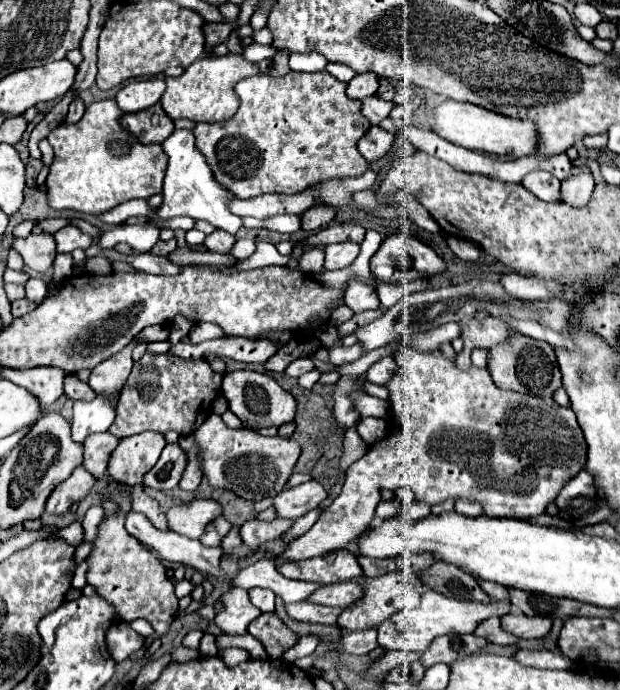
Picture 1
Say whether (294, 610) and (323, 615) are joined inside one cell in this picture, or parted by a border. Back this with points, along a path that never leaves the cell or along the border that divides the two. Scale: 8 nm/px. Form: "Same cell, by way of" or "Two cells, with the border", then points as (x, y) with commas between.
Same cell, by way of (309, 612)

